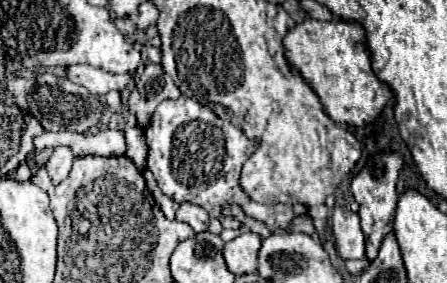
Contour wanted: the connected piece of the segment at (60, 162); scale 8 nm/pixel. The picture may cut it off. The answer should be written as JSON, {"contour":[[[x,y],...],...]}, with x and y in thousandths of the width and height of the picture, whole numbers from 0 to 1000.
{"contour":[[[148,516],[125,523],[103,580],[103,601],[112,615],[116,650],[134,650],[152,622],[157,594],[161,594],[161,530]]]}

